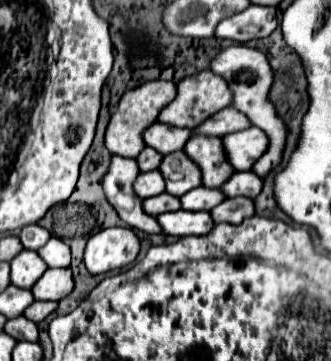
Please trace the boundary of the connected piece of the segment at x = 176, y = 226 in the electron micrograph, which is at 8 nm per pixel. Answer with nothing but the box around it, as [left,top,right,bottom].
[156,210,214,236]

